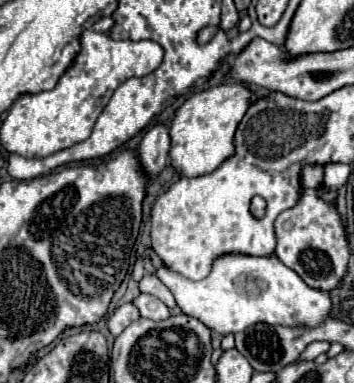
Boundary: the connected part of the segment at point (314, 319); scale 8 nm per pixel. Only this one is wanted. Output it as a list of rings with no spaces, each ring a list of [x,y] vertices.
[[[222,255],[214,261],[212,273],[202,281],[190,281],[168,267],[160,267],[156,275],[172,291],[178,307],[186,315],[200,319],[208,329],[220,335],[240,333],[256,323],[318,327],[332,313],[332,299],[328,291],[308,287],[298,273],[288,269],[276,255]]]

